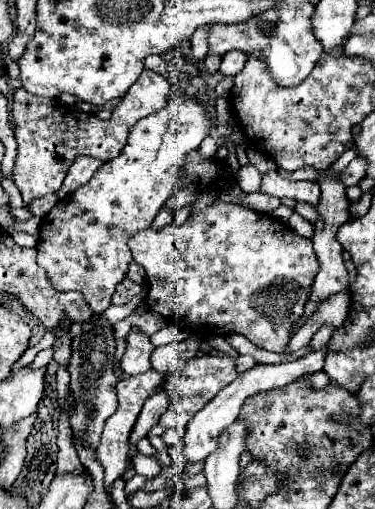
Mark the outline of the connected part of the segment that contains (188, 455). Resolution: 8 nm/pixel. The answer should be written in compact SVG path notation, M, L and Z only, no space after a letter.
M327 349L321 351L311 351L295 361L287 361L287 363L279 363L279 365L255 365L253 369L239 373L239 379L235 379L233 383L229 383L223 391L219 391L219 395L215 395L215 399L211 399L211 403L207 403L187 425L187 435L185 435L185 445L183 445L183 453L187 463L201 463L205 461L205 457L215 451L215 443L223 431L223 427L229 427L237 417L239 411L243 407L243 403L251 397L257 395L261 391L269 391L269 389L277 389L277 387L285 387L287 383L297 381L299 377L303 377L305 373L311 371L319 371L323 369L325 357L327 357Z

